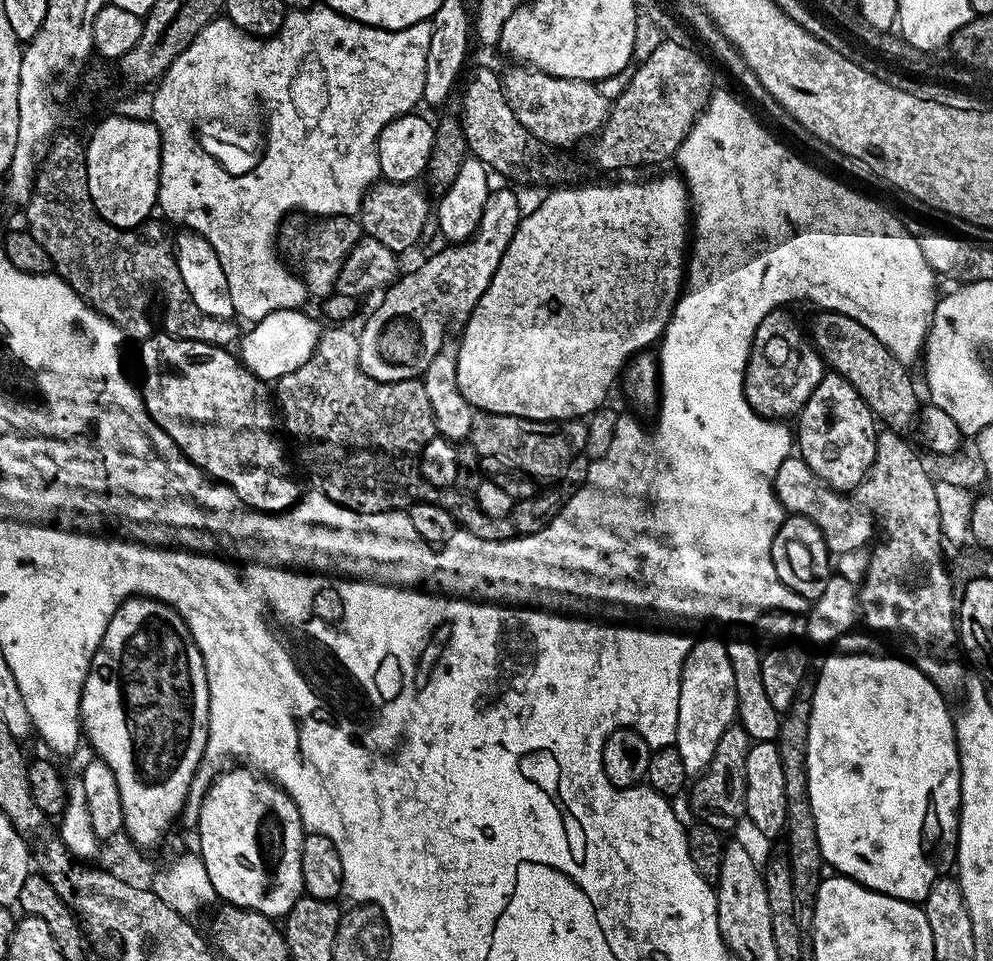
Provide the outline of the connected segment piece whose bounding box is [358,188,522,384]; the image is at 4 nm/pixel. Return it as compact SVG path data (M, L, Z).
M500 188L497 190L489 191L486 198L486 210L482 210L482 222L478 222L478 230L472 235L471 240L464 240L460 244L449 243L448 248L444 248L441 252L433 254L429 260L424 260L417 266L413 272L405 271L403 275L397 279L396 283L391 285L383 293L384 301L373 310L368 316L368 321L364 324L364 329L359 329L358 339L360 341L360 369L364 371L370 378L374 378L378 382L402 382L403 380L415 380L423 377L424 371L430 366L430 362L434 362L434 358L440 349L445 347L446 340L444 340L444 331L448 328L448 316L457 322L467 320L469 314L474 310L474 306L478 306L478 298L482 298L482 294L486 294L486 286L490 286L490 278L494 278L494 274L499 272L500 263L502 262L502 254L506 254L506 246L510 246L510 238L514 238L514 230L518 230L522 219L522 211L520 212L520 200L508 188Z

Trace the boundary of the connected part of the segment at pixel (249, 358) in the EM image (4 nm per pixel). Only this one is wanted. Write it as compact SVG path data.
M299 308L290 310L274 310L274 314L266 314L266 318L255 321L248 333L246 331L239 337L238 359L241 364L249 368L252 373L265 382L275 382L283 376L296 373L298 366L314 354L316 344L320 340L322 324L312 316L307 316L307 311Z

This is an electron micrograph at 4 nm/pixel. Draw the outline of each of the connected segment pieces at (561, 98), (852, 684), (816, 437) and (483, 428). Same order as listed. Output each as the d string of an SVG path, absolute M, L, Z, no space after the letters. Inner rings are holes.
M527 66L514 67L518 68L503 73L504 93L518 122L522 122L541 145L572 144L583 136L591 138L607 122L610 100L596 89L599 87L593 81L558 78Z
M840 652L837 656L828 656L824 660L824 665L820 668L820 677L816 680L816 689L810 696L811 708L808 720L808 749L805 754L805 766L808 773L808 800L812 807L814 826L816 827L818 846L821 848L823 863L830 866L833 864L835 871L841 876L849 876L863 888L869 888L872 892L881 892L887 896L893 896L899 900L911 900L922 902L930 894L934 882L941 875L940 869L940 848L951 849L958 839L958 817L960 815L960 752L956 748L956 726L953 713L948 713L948 704L944 701L945 693L937 688L919 667L907 664L904 660L899 660L896 656L867 656L864 652Z
M825 371L822 382L818 382L814 394L810 394L804 409L798 414L799 420L800 425L794 428L794 440L798 445L798 455L806 462L806 466L810 466L810 470L814 470L814 474L818 474L818 478L822 478L822 482L826 482L836 492L848 494L855 490L872 469L878 435L878 421L866 406L862 394L858 394L858 390L854 390L854 386L850 386L850 382L846 382L846 378L837 372Z
M477 414L472 423L468 440L480 457L502 458L502 462L510 462L510 466L518 466L522 470L526 470L531 476L536 477L537 481L552 482L562 477L576 455L583 453L586 446L587 429L587 423L580 418L559 421L558 430L554 432L556 436L548 440L550 444L546 444L546 438L544 440L534 438L534 420L517 416ZM554 442L558 442L558 444L554 444Z

